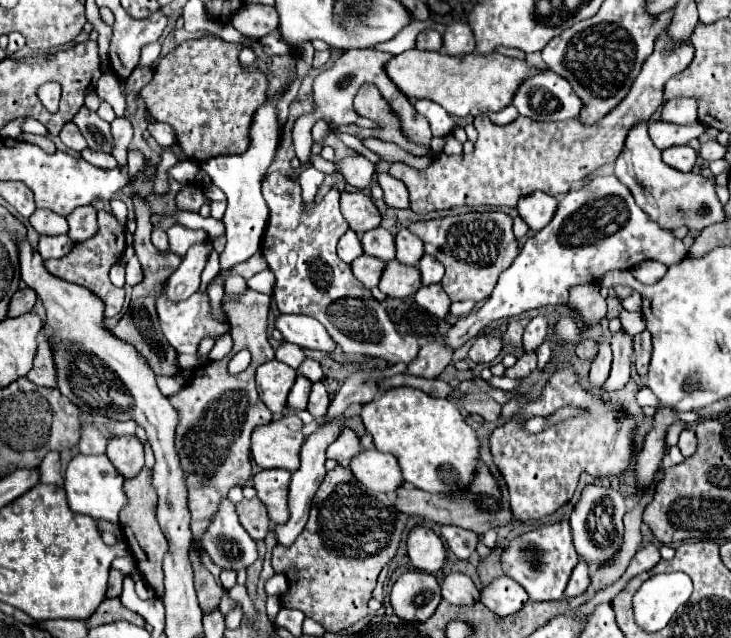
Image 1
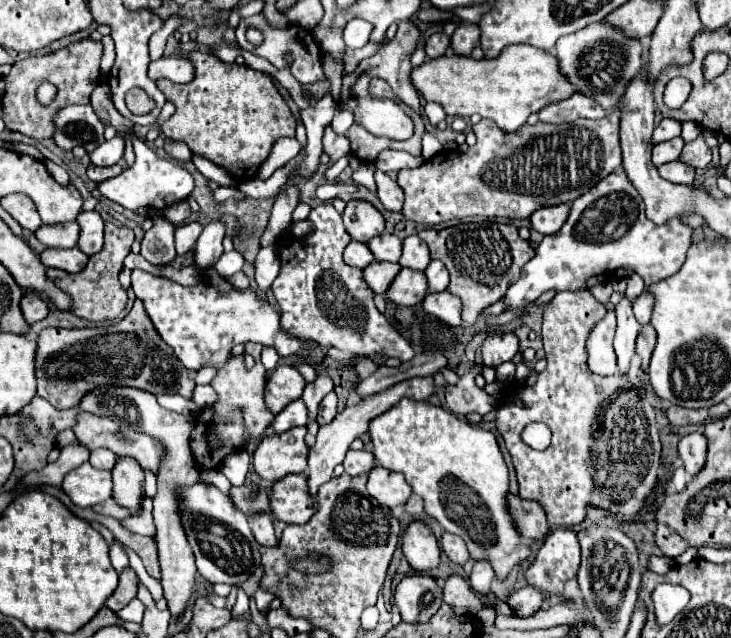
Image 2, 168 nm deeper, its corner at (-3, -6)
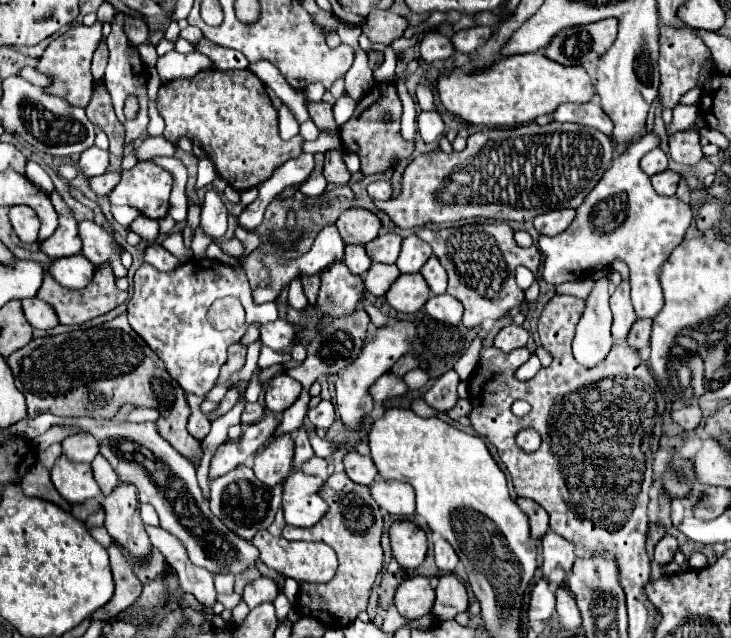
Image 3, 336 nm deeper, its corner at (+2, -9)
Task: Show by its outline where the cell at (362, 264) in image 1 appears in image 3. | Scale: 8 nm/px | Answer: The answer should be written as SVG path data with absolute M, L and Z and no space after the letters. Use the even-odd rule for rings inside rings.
M373 264L363 276L363 282L373 296L385 296L385 292L399 278L399 274L401 272L395 264Z

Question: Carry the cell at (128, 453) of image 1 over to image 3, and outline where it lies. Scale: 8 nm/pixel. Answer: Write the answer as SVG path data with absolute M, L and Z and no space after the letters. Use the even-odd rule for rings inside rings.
M119 484L105 498L105 528L113 542L127 550L133 560L143 562L151 554L151 540L139 516L139 496L133 484Z

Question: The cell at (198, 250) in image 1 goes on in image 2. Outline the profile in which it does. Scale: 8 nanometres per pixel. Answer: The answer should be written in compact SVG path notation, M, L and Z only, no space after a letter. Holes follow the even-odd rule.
M220 221L208 223L202 231L202 235L196 241L196 251L194 251L194 267L204 271L204 269L212 269L216 265L216 261L220 259L222 251L222 239L224 239L224 225Z

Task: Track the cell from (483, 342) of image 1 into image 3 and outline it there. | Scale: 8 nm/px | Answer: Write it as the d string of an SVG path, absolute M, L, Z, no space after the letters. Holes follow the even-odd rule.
M511 324L507 328L503 328L497 338L495 338L495 346L503 352L511 352L515 348L521 348L525 346L529 340L529 332L523 328L523 326L517 326L517 324Z

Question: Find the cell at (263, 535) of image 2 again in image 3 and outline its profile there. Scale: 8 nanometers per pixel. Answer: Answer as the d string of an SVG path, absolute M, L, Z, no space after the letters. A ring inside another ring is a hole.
M267 530L257 532L251 544L259 550L259 558L277 572L293 578L295 582L329 582L337 572L337 556L333 548L321 542L289 542L283 536L271 536Z

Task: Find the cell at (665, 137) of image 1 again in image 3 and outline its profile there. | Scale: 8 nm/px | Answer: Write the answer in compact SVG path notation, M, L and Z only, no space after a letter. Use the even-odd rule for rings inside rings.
M655 148L653 152L647 152L641 158L641 170L647 176L653 176L653 174L659 174L659 172L667 170L667 156L665 156L665 152L661 148Z

